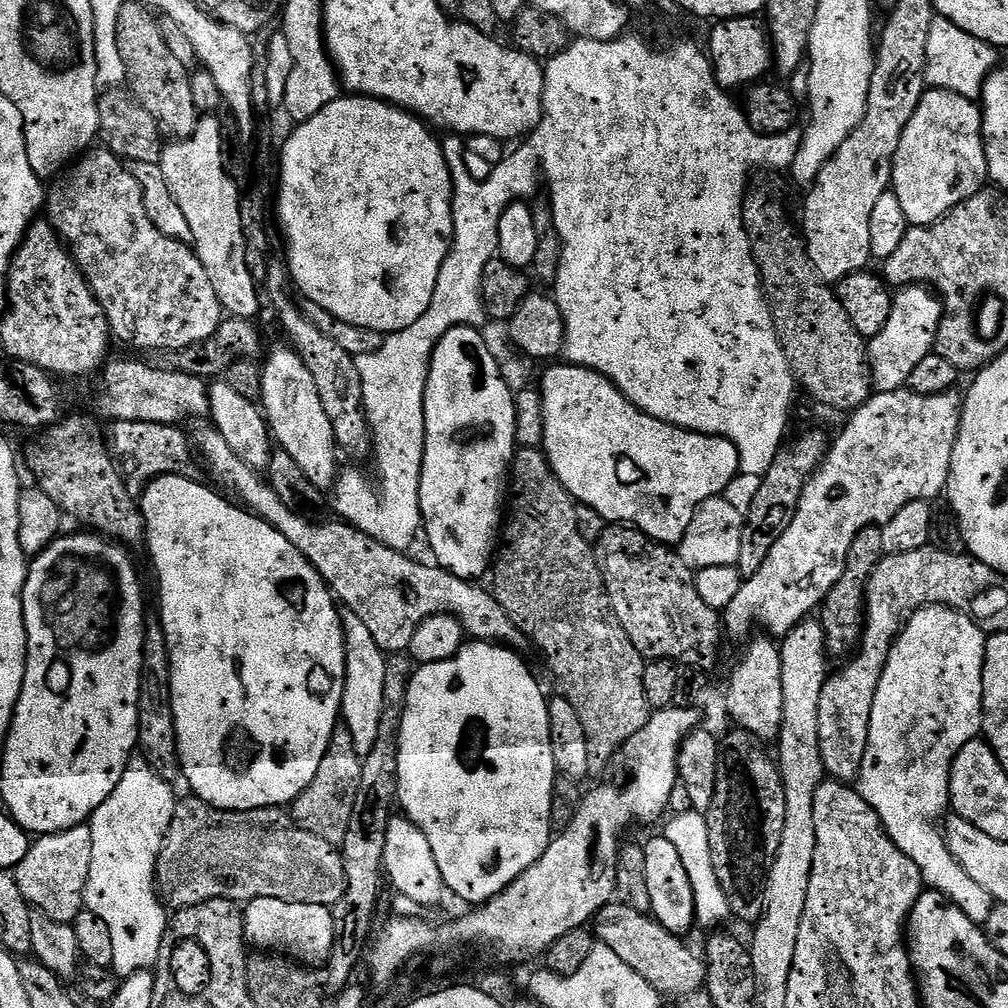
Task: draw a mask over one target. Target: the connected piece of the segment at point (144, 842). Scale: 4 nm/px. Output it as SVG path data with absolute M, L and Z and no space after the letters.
M133 755L122 774L122 782L114 790L114 794L110 794L110 798L106 798L102 806L98 806L94 817L90 878L86 882L84 902L87 911L98 914L98 918L102 918L106 926L110 926L110 938L114 941L114 962L111 970L120 978L138 971L155 969L168 929L170 916L156 890L156 863L176 813L178 796L172 793L172 787L169 781L160 777L146 763L143 756Z

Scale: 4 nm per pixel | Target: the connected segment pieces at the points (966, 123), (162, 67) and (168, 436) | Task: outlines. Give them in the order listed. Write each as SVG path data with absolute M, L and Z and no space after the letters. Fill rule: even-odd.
M929 87L922 102L918 102L918 110L914 110L910 122L906 122L902 138L898 142L898 154L894 154L892 159L890 188L902 206L902 214L905 215L907 223L912 226L923 226L938 222L954 206L981 192L988 179L981 105L977 101L962 98L962 94L954 94L949 88Z
M125 2L122 6L122 14L118 14L118 54L122 54L122 62L125 63L126 74L128 75L127 87L135 96L136 101L150 114L150 118L154 118L154 122L161 133L165 137L172 136L168 138L175 138L176 140L184 140L186 137L192 136L198 119L194 98L190 95L192 77L189 69L184 68L182 62L178 62L178 58L174 58L174 54L170 54L170 49L166 47L166 38L162 38L159 19L147 3L132 4L132 2Z
M117 420L111 425L110 451L118 461L124 485L133 498L143 497L148 485L159 476L188 476L192 468L193 449L190 436L180 426L154 422L126 422Z

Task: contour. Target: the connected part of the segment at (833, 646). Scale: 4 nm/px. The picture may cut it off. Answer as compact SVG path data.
M880 526L863 528L854 538L854 542L850 542L850 554L846 554L842 578L834 582L830 594L826 594L823 604L818 609L818 619L824 628L824 643L833 657L848 658L859 649L860 639L864 633L864 607L870 574L874 574L878 562L882 562L885 554Z

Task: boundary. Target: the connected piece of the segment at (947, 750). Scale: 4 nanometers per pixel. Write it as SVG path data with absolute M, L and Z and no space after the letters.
M922 608L919 612L914 613L905 624L903 632L893 642L888 659L884 662L884 673L878 682L878 690L874 694L874 710L870 710L870 738L866 742L866 758L862 758L860 777L854 781L856 791L878 814L878 818L884 829L888 831L888 836L894 842L894 846L898 846L898 850L902 850L902 854L906 854L906 858L910 858L910 862L914 862L918 866L925 885L931 891L946 894L946 898L953 900L966 915L973 918L989 916L994 907L993 898L990 894L986 894L986 890L982 890L982 886L978 886L974 882L974 878L970 878L970 874L966 874L966 870L956 861L954 854L946 846L943 831L932 820L938 819L937 821L939 821L950 808L948 791L950 790L952 759L958 754L958 750L962 750L962 746L966 746L966 742L977 739L984 727L982 670L984 669L985 643L986 634L984 631L969 616L964 616L961 612L955 612L953 608Z

